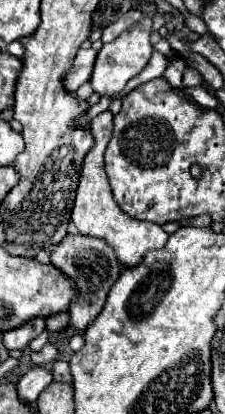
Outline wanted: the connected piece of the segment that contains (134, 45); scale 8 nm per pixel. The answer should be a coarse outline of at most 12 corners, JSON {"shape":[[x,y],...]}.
{"shape":[[144,16],[96,56],[90,84],[118,98],[148,64],[152,18]]}

